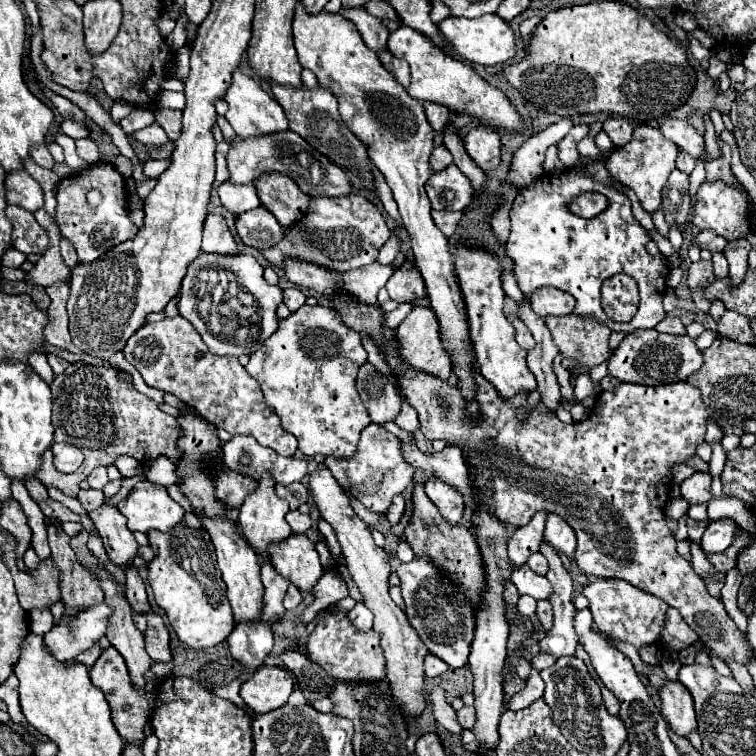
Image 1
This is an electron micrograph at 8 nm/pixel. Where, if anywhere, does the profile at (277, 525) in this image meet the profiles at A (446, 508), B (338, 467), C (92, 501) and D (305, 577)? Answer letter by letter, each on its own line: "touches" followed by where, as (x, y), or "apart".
A: apart
B: apart
C: apart
D: touches (276, 542)

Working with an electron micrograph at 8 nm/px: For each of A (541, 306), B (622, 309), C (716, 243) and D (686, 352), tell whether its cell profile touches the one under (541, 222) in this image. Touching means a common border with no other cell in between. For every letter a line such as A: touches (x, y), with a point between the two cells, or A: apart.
A: touches (560, 290)
B: touches (602, 305)
C: apart
D: touches (640, 329)

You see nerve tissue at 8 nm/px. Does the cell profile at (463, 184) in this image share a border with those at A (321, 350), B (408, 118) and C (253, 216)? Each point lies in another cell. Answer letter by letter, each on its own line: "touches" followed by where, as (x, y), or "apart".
A: apart
B: touches (426, 192)
C: apart

